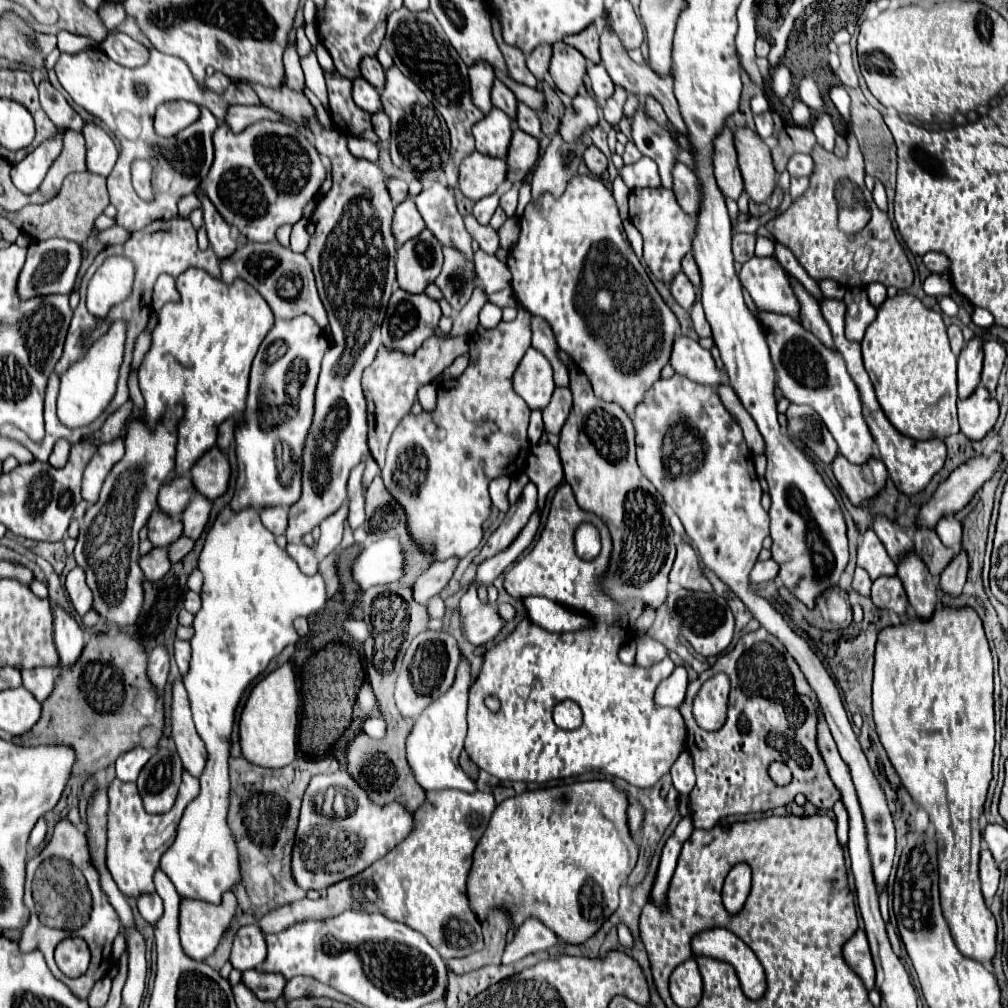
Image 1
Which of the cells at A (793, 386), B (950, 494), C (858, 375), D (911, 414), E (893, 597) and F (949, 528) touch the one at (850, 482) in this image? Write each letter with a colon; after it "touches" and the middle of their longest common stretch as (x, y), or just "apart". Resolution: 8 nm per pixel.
A: touches (855, 463)
B: apart
C: touches (883, 462)
D: apart
E: apart
F: apart

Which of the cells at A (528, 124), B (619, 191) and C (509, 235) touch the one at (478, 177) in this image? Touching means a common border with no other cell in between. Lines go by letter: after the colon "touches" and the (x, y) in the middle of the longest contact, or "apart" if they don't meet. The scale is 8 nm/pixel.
A: apart
B: apart
C: apart

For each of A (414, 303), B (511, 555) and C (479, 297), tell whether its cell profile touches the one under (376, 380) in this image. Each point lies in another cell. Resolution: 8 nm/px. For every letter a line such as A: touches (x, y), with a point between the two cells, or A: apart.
A: touches (417, 347)
B: apart
C: touches (457, 335)

